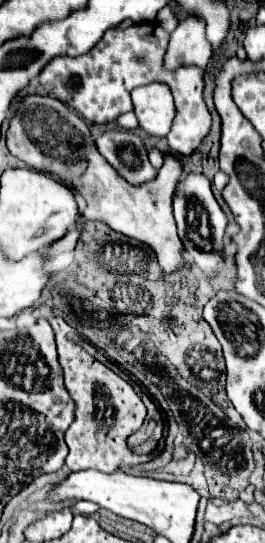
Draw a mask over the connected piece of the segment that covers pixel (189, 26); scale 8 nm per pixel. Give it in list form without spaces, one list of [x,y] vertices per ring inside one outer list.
[[[185,17],[169,37],[169,47],[163,59],[163,67],[177,69],[181,65],[207,67],[213,51],[207,45],[203,21],[195,17]]]

